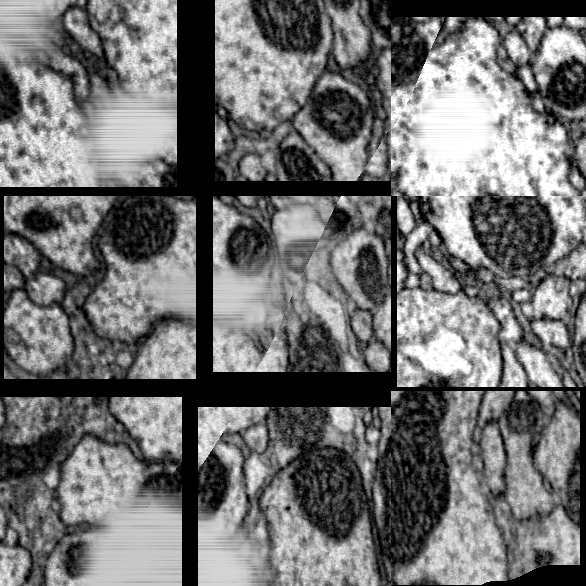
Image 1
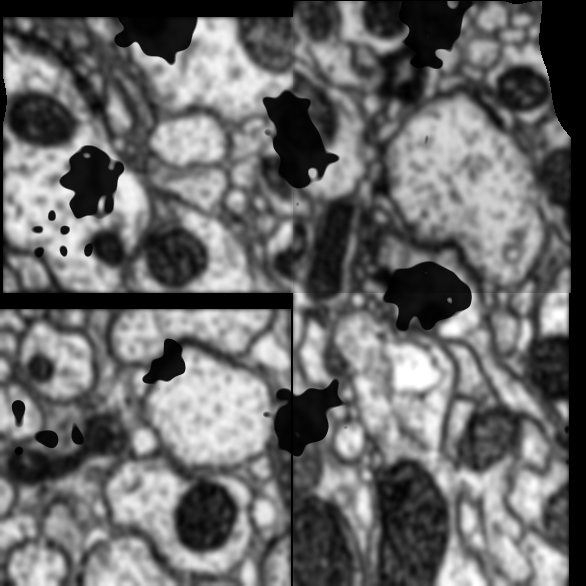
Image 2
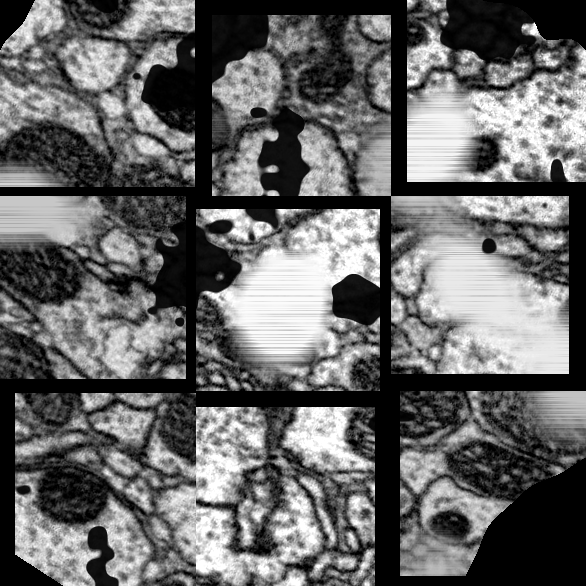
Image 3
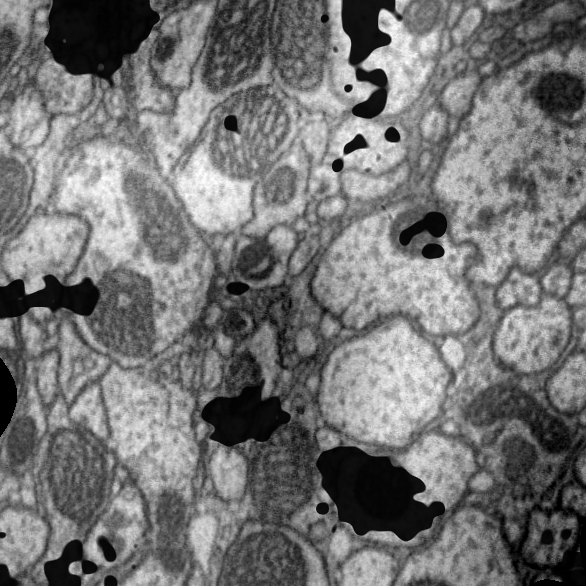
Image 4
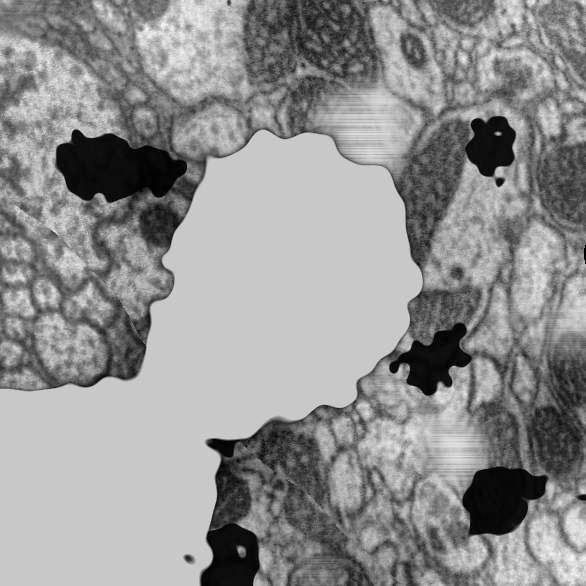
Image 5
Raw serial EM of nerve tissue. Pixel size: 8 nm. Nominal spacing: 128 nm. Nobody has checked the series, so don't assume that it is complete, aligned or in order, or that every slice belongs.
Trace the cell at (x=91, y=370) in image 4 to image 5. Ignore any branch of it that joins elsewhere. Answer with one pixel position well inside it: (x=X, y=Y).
(x=495, y=337)

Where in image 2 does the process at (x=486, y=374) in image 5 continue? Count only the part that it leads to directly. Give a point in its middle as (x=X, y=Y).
(x=462, y=409)

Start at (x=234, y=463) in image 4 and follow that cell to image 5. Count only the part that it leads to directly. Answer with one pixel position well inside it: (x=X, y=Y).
(x=346, y=479)

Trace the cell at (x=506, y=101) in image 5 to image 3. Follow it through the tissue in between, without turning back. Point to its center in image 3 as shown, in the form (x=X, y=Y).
(x=198, y=446)

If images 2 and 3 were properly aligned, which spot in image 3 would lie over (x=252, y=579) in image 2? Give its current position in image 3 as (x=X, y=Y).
(x=105, y=102)

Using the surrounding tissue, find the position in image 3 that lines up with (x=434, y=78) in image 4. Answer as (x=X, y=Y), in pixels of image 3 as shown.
(x=533, y=274)

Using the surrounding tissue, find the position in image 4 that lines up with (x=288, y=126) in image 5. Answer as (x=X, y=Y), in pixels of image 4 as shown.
(x=282, y=139)

